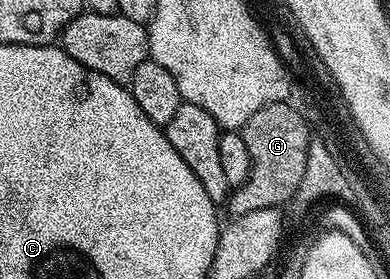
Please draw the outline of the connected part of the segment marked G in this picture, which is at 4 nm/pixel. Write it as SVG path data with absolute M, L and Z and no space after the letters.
M269 104L257 110L253 118L249 118L249 122L243 125L241 134L245 138L245 146L249 146L251 169L247 181L230 193L232 213L240 216L253 210L283 206L287 199L290 201L294 197L309 157L309 143L304 139L303 125L298 116L287 111L283 105Z

